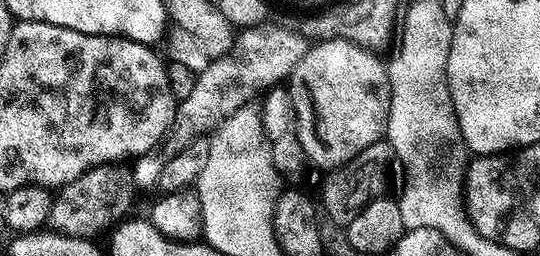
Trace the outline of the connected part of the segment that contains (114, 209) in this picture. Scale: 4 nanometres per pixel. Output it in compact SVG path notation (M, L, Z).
M131 167L91 168L86 174L74 178L74 182L59 189L58 195L53 199L47 223L55 231L65 232L68 236L99 237L99 232L107 233L113 225L123 221L131 213L128 211L132 208L132 198L137 192L136 179L132 176Z

